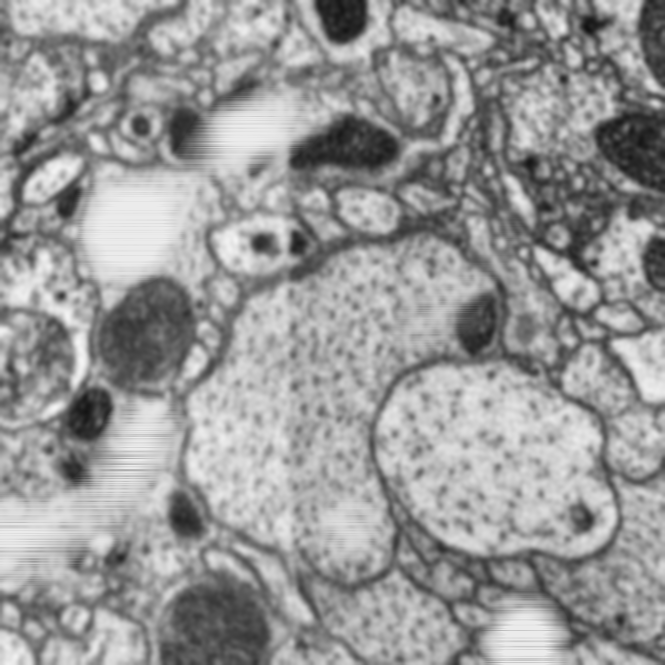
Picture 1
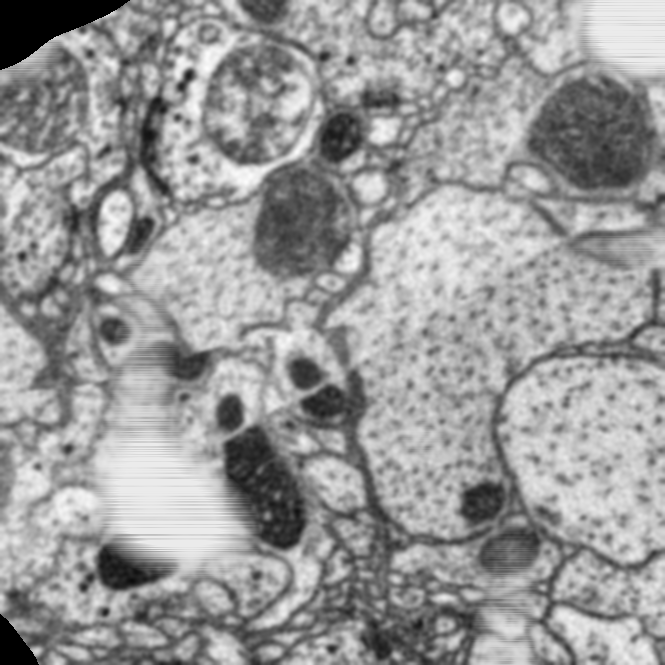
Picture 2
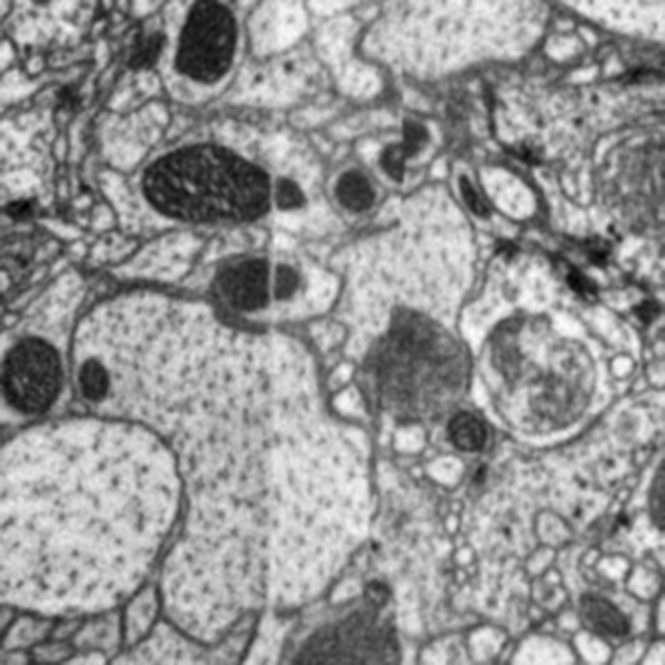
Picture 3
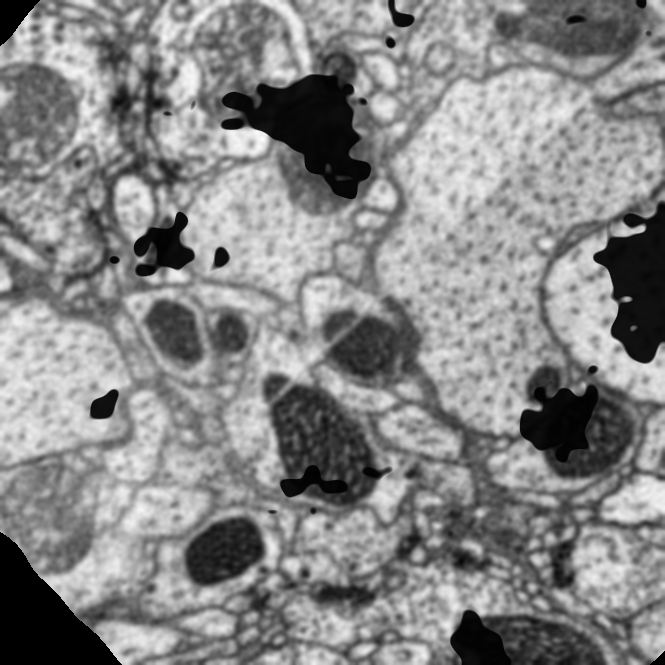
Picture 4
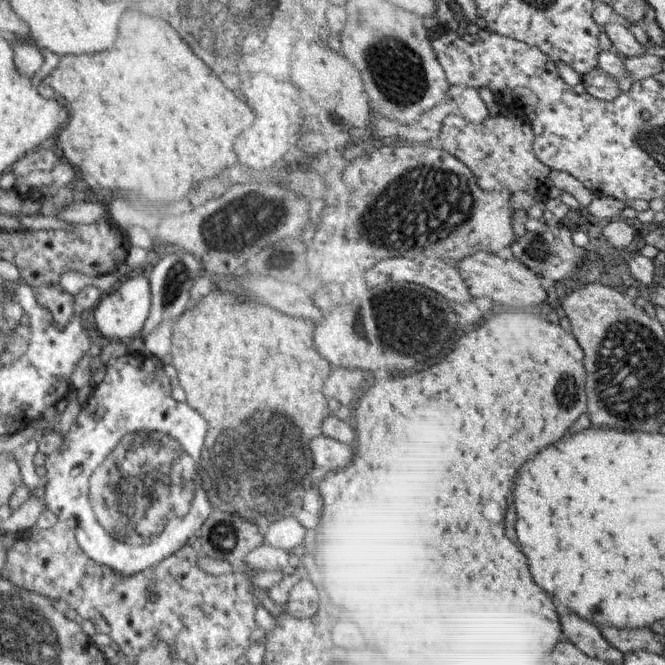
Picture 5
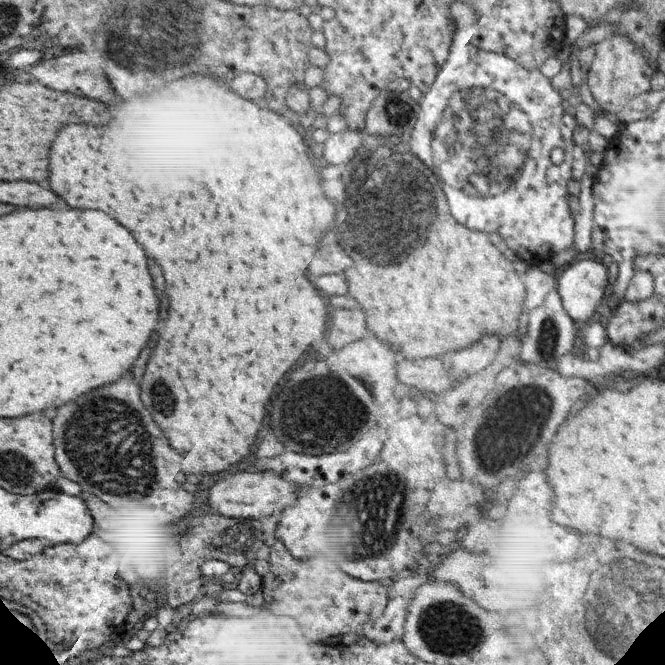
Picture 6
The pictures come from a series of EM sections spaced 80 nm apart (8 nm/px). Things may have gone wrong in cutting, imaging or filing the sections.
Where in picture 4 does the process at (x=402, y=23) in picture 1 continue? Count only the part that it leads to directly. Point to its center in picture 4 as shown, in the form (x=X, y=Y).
(x=413, y=659)

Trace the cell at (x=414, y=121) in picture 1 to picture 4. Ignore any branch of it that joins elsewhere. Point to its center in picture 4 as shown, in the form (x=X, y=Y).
(x=362, y=545)

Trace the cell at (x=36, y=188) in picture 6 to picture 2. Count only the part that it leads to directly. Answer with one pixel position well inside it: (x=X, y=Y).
(x=656, y=339)

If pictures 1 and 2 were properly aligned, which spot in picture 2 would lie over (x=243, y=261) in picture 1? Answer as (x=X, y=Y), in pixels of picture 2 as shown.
(x=308, y=341)

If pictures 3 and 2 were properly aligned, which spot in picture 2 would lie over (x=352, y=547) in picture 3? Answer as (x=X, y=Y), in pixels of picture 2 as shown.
(x=478, y=191)

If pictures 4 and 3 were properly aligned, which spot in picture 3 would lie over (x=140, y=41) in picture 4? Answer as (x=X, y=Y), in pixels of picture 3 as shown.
(x=623, y=315)

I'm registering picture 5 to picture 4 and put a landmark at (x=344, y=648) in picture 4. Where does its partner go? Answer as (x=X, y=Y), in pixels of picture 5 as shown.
(x=543, y=56)

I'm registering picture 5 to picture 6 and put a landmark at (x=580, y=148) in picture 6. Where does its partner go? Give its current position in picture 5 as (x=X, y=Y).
(x=62, y=433)

